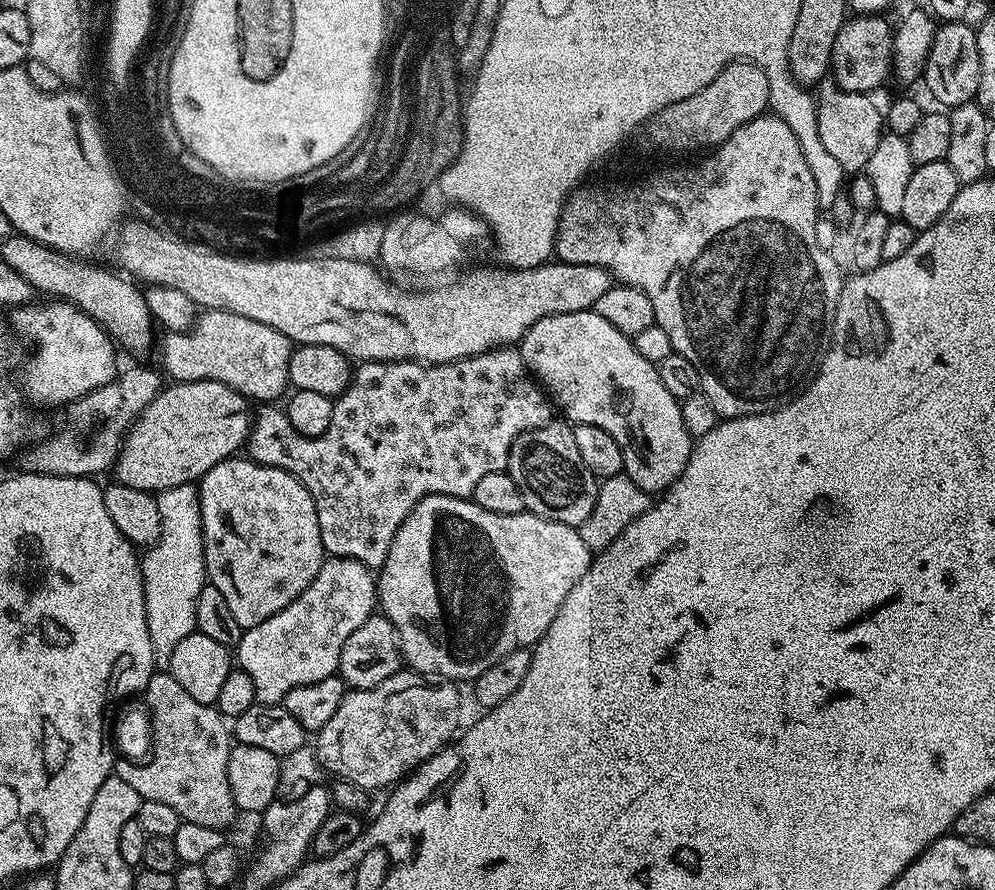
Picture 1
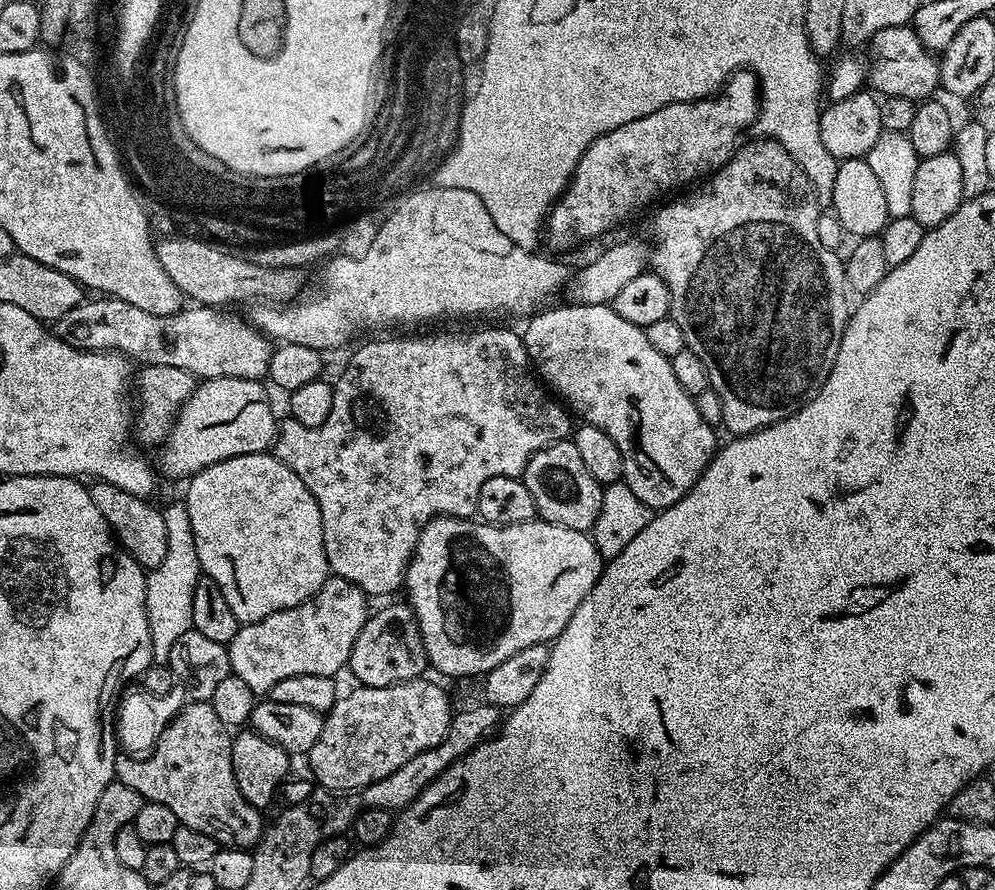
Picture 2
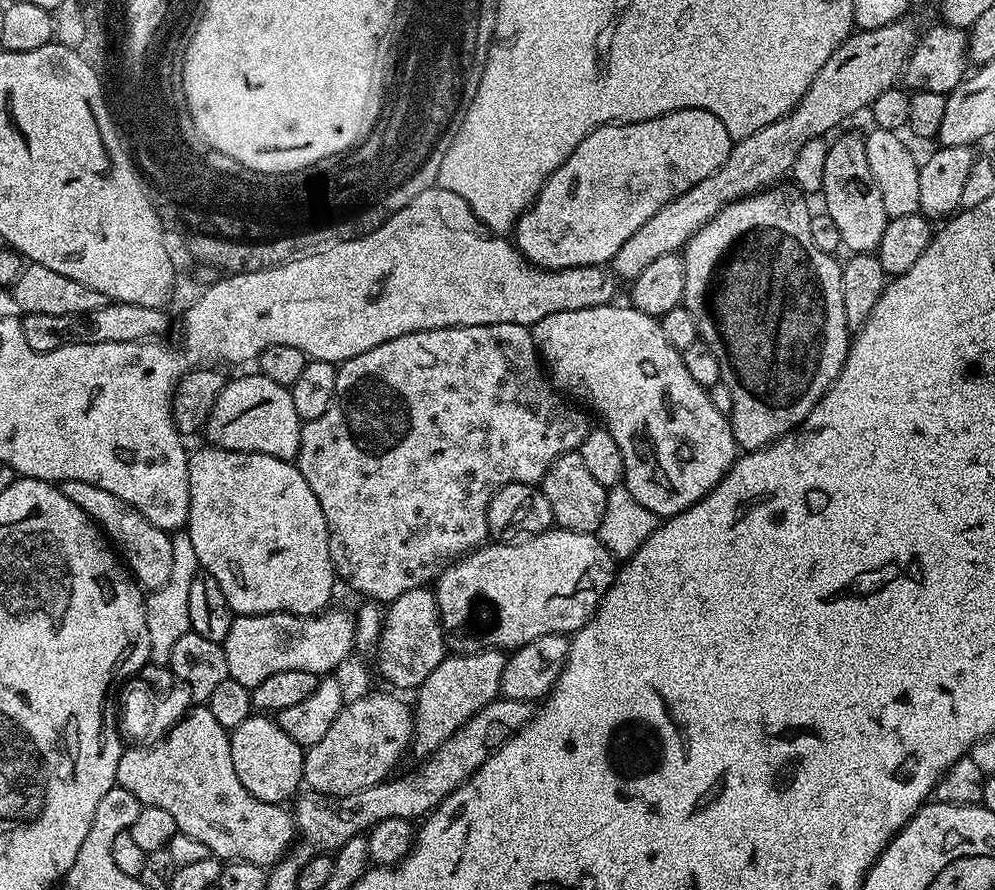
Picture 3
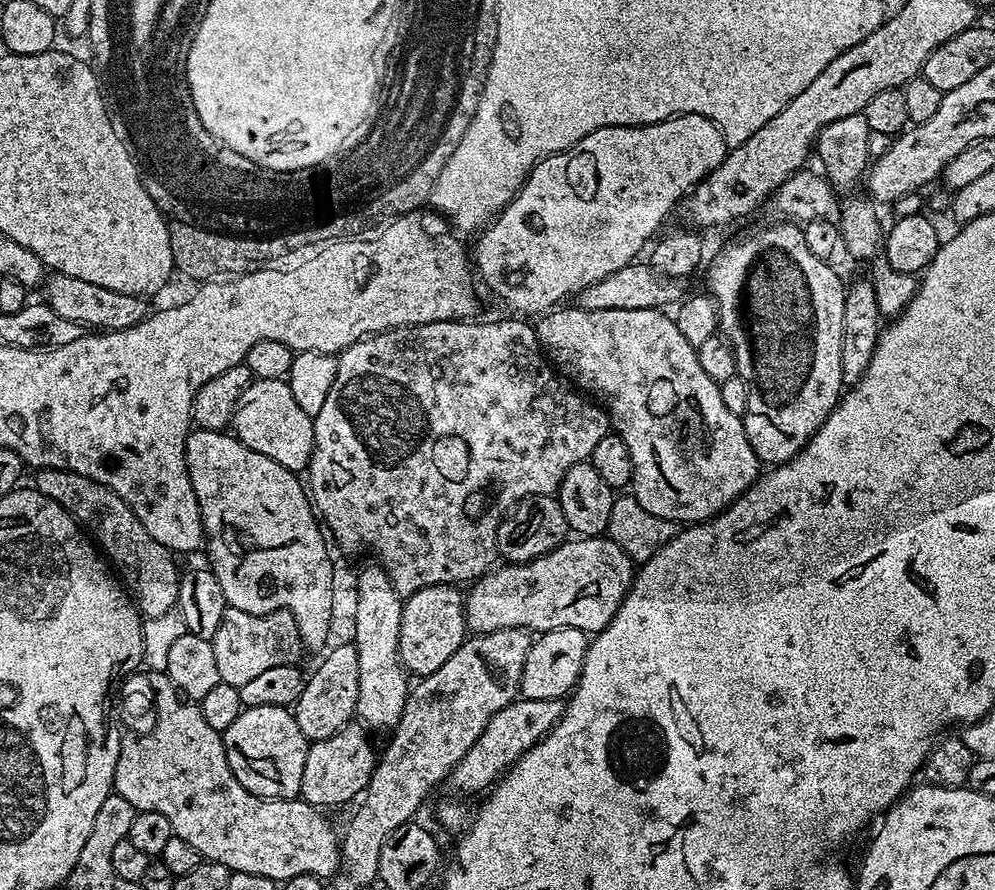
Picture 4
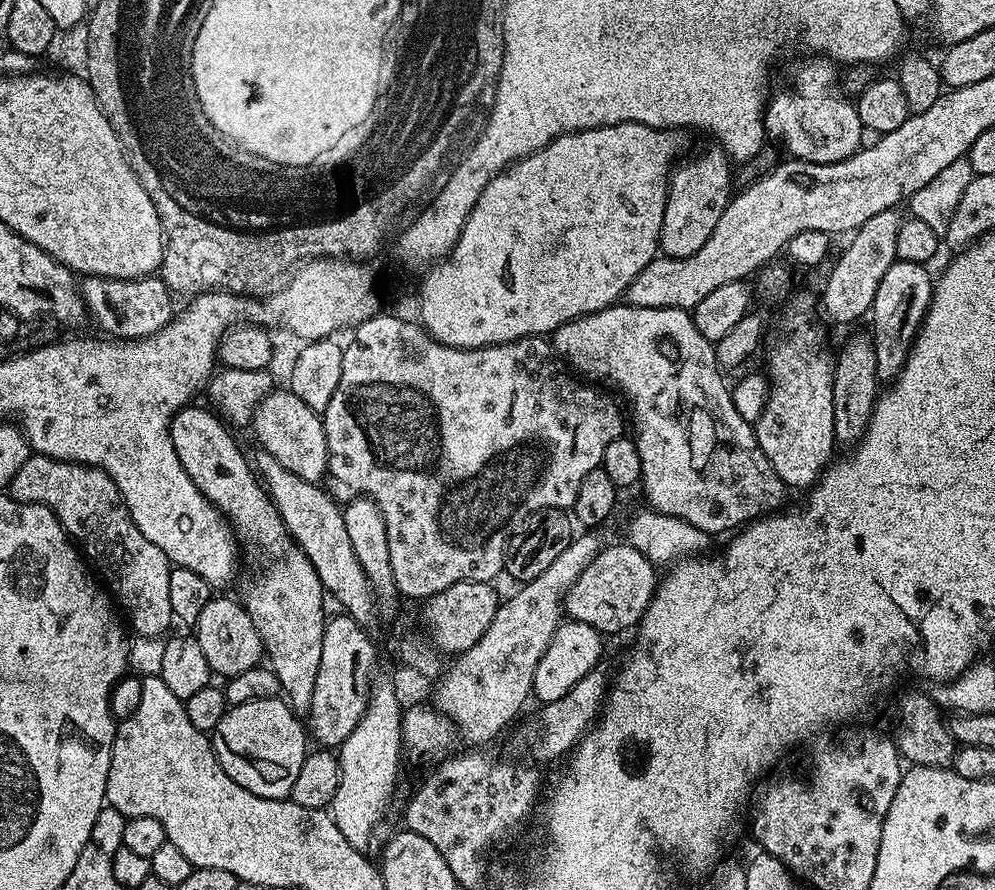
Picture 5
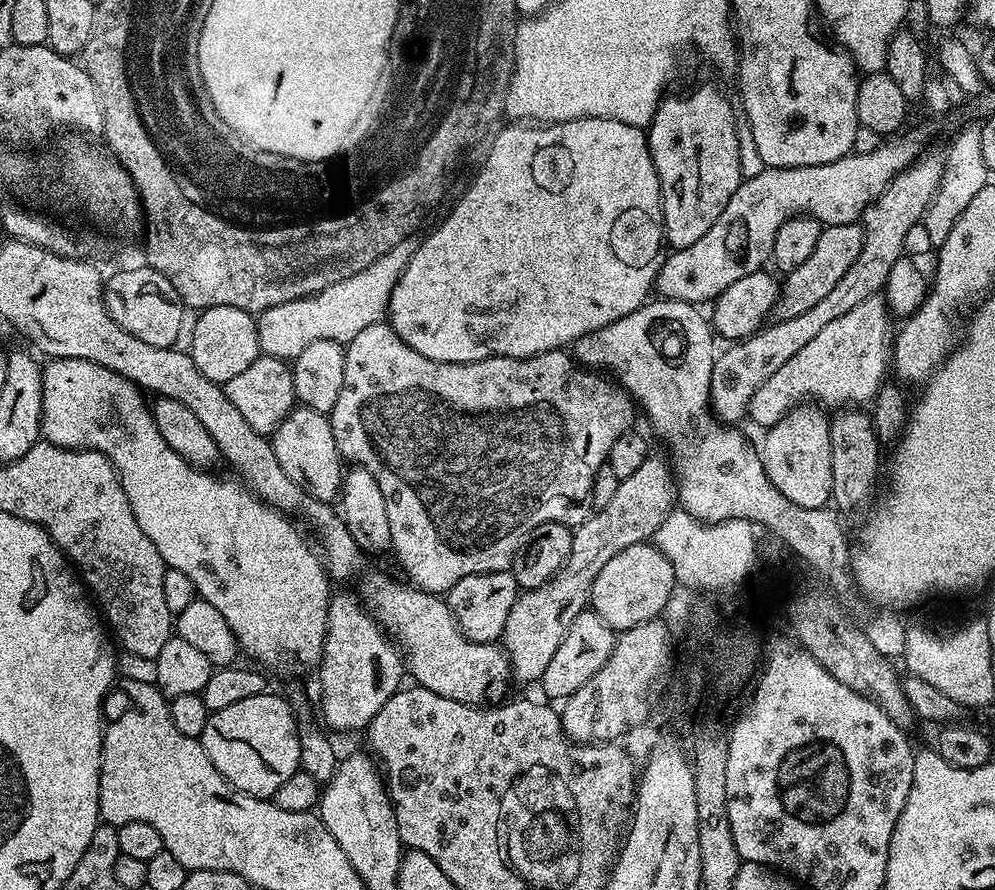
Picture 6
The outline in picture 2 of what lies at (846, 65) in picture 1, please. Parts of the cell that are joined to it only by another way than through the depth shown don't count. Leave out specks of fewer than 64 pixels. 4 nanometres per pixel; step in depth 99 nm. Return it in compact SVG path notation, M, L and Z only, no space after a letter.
M908 24L878 30L871 38L872 64L867 65L866 80L873 93L881 97L897 96L923 102L937 95L940 88L940 61L918 38Z

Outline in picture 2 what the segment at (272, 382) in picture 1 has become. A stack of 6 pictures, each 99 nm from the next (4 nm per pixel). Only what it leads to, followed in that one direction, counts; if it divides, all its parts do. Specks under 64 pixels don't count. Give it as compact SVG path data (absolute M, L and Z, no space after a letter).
M104 296L85 299L84 303L74 306L74 310L62 314L62 318L54 321L56 328L54 332L59 339L67 340L76 348L90 352L118 352L140 366L145 364L178 366L200 380L227 376L251 380L267 377L273 350L268 337L257 328L253 328L247 319L239 320L238 317L227 316L224 312L227 311L217 310L212 306L184 306L179 312L159 316L150 314L147 310L138 310L138 306L130 306L130 302L115 300L113 296Z

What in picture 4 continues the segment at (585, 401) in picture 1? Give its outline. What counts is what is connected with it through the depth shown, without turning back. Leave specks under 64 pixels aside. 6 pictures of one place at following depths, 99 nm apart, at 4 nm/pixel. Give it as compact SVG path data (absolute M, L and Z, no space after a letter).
M560 306L553 311L543 313L534 324L536 337L545 357L551 361L561 377L571 381L581 393L591 393L593 397L600 396L596 398L606 409L615 435L620 436L622 442L626 442L626 450L630 450L630 458L634 462L630 492L631 495L635 496L636 501L640 503L642 510L646 510L658 518L675 520L677 525L680 526L703 524L705 520L713 520L718 513L726 511L756 481L757 476L761 475L762 465L746 438L743 419L730 414L730 409L726 407L726 402L722 402L720 385L713 382L710 374L706 374L706 370L702 370L702 366L698 366L696 348L690 342L686 342L686 338L678 330L675 319L667 311L659 308L647 308L646 310L594 310L591 312L579 306L568 307L572 306Z

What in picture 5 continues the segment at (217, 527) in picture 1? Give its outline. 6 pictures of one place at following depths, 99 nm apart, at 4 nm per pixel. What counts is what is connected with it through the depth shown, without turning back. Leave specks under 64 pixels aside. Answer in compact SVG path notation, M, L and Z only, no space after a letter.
M189 406L175 412L170 422L170 442L174 442L174 454L178 462L182 462L182 470L190 474L190 482L198 486L200 493L232 525L236 543L242 549L243 559L245 556L249 566L252 567L244 580L244 596L242 595L244 609L250 614L260 635L260 641L264 644L267 663L272 672L278 674L281 693L286 697L287 703L291 705L296 715L304 718L307 717L310 702L314 698L318 662L322 662L322 638L326 627L326 615L324 616L326 593L314 566L310 564L310 558L306 558L306 554L288 533L274 502L268 497L268 491L264 489L256 469L252 467L249 457L240 453L235 438L231 436L233 433L229 425L225 424L215 411L204 408Z

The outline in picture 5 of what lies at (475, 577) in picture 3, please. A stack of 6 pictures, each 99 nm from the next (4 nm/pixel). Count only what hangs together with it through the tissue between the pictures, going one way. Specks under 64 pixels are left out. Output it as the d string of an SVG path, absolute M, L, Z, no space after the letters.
M626 542L601 547L600 552L582 570L582 574L564 598L563 611L571 619L594 626L601 634L635 629L646 606L650 606L658 583L657 565L651 564L634 546Z

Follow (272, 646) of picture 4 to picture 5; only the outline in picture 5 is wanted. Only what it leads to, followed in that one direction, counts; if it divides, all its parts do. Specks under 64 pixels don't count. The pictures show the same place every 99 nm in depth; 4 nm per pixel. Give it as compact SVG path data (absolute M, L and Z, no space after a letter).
M228 594L213 595L206 606L202 606L202 614L198 614L198 622L194 626L194 635L198 646L202 646L202 654L206 654L206 662L221 678L237 676L242 674L242 670L257 667L265 655L264 644L243 603L224 595Z

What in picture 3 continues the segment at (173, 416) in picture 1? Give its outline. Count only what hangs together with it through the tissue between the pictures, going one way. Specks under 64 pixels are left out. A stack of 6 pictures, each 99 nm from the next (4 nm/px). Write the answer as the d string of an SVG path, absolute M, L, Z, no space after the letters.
M259 374L240 376L237 380L229 379L214 402L206 425L207 443L214 448L270 454L292 462L298 454L301 423L289 389Z

